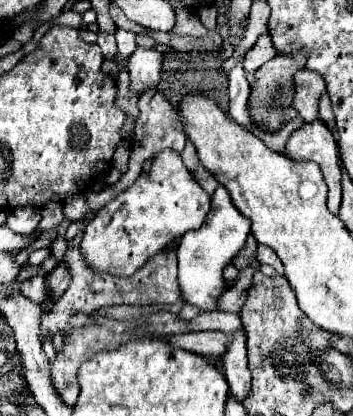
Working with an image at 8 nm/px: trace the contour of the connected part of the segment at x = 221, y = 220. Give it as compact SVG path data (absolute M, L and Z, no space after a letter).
M219 185L217 191L213 193L211 211L205 223L195 231L187 231L177 249L179 289L181 289L181 297L187 303L199 307L201 311L217 309L217 297L221 297L223 291L227 289L227 283L223 279L223 269L245 247L249 233L251 233L251 221L237 211L237 207L231 203L231 197L227 195L227 189Z

